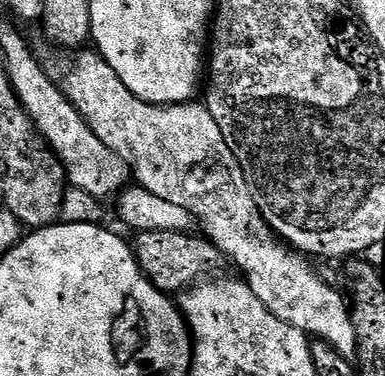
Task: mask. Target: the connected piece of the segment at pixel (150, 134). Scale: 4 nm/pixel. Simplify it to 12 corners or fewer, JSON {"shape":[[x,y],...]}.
{"shape":[[63,82],[136,186],[187,209],[279,321],[356,360],[346,296],[274,235],[204,102]]}

